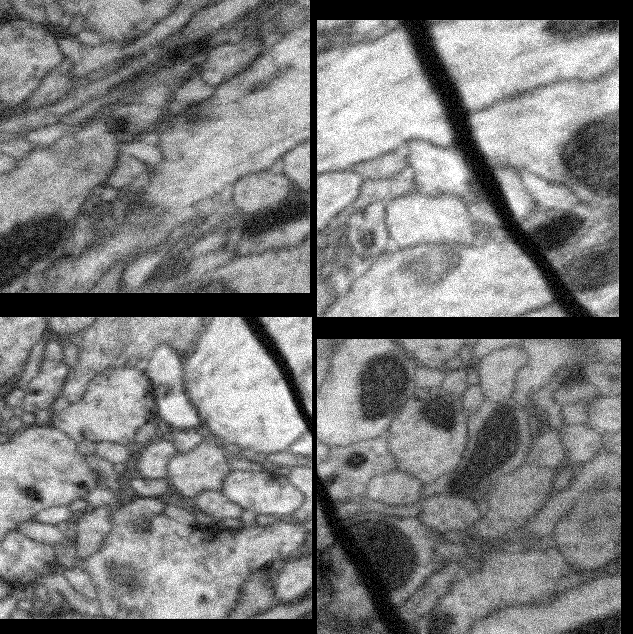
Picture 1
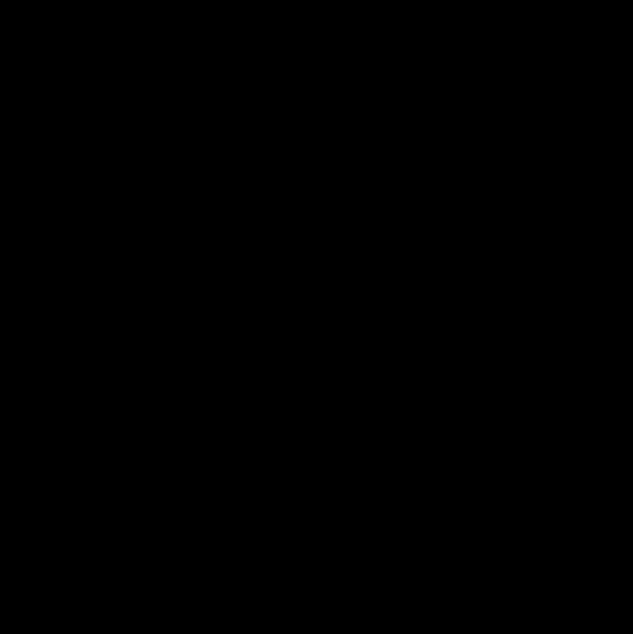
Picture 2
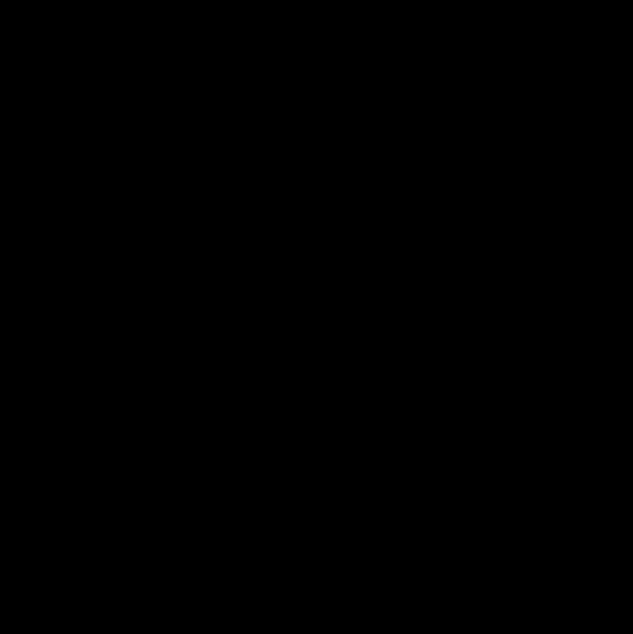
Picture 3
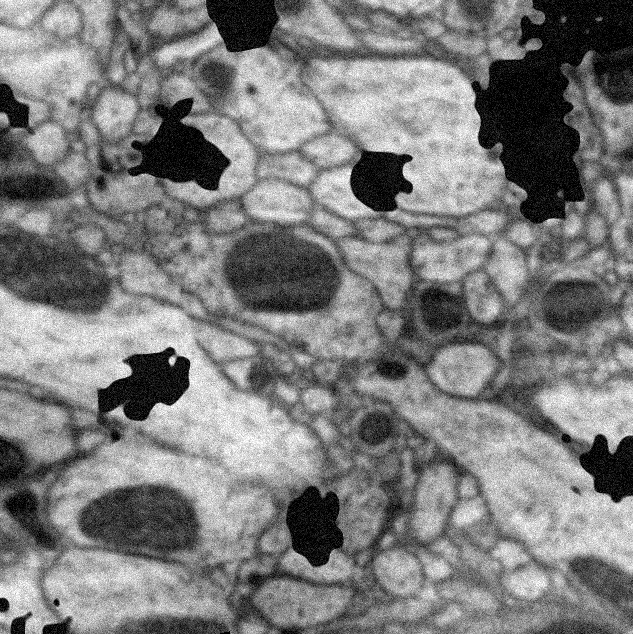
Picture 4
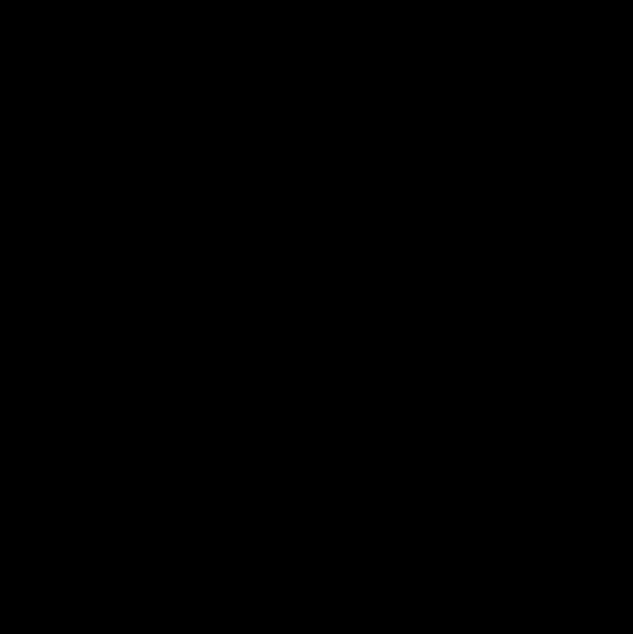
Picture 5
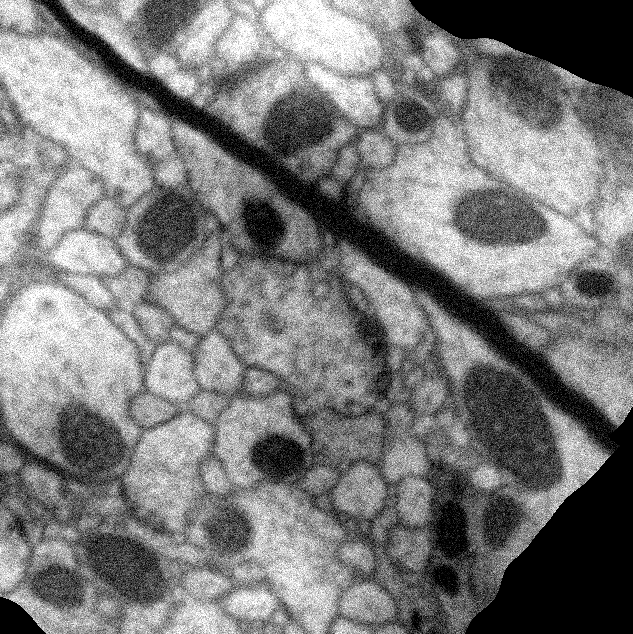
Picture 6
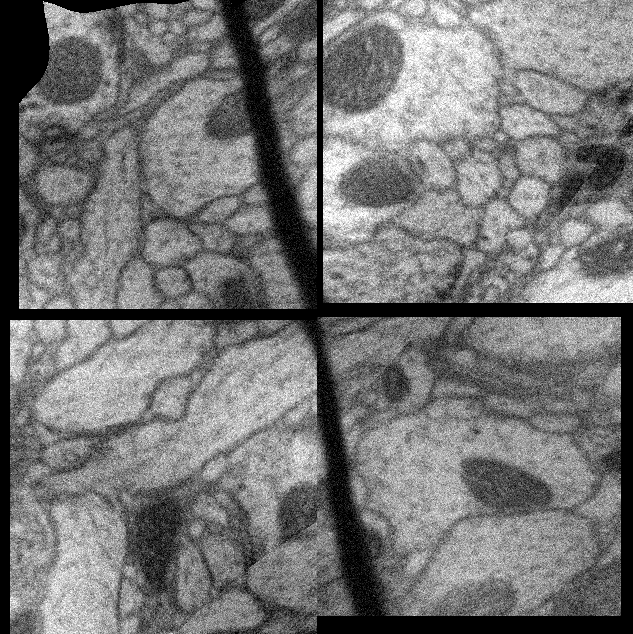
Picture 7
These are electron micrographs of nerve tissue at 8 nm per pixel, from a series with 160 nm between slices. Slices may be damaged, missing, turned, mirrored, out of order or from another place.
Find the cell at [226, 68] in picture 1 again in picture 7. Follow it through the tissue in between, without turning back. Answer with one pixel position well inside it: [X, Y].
[192, 580]

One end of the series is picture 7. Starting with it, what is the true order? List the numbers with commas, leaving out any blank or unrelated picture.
7, 6, 4, 1

